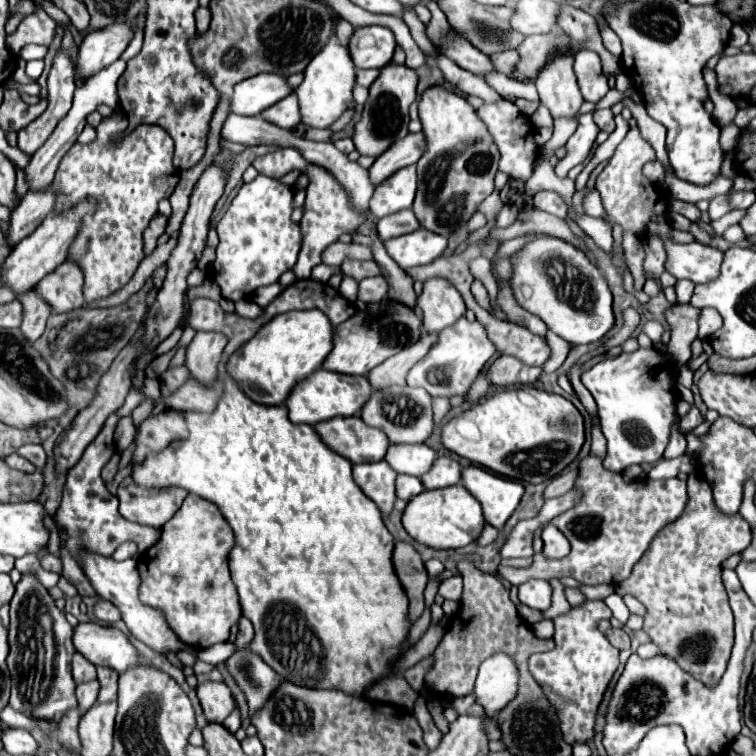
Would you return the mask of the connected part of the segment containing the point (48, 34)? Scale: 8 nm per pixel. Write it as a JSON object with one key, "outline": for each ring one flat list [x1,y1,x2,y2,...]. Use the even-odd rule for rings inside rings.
{"outline":[[36,4,36,10,18,24,18,30,6,40,6,44,14,54,18,54,24,44,50,46,50,42,54,40,56,28,58,24,44,12,40,4]]}

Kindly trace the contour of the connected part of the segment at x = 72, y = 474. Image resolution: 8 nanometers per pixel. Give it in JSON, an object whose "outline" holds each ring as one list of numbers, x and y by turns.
{"outline":[[112,414,108,416,108,420,104,422,104,428,100,430,100,434,88,444,88,448,84,450,82,458,78,464,74,464,68,470,68,478,66,478,66,486,64,486,64,496,60,502,60,508,54,516,54,524,58,530,66,532,66,550,72,554,74,560,78,560,78,552,80,550,88,550,88,552,98,552,102,556,112,556,112,552,122,544,122,542,136,542,140,552,146,552,150,546,154,546,160,538,160,528,152,528,152,526,142,526,142,524,134,524,128,522,120,516,118,512,118,500,116,496,112,496,102,478,100,478,100,470,102,466,110,460,110,456,116,452,114,446,114,430,118,424,118,416]]}

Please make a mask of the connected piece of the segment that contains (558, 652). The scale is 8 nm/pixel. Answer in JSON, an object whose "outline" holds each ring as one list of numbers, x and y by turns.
{"outline":[[588,600,584,606,572,608,570,612,554,618,554,650,530,656,530,674,540,684,550,706,556,708,562,736,570,746,576,742,586,744,594,738,594,724,602,696,620,664,618,650,596,628,602,618,612,618,610,608,602,600]]}

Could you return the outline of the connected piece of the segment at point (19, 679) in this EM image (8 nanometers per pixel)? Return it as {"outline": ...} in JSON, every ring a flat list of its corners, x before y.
{"outline":[[30,574,22,576,22,580,16,584,16,594,10,600,10,654,8,654,8,668,12,672,12,696,10,704,18,712,32,716,36,720,54,720,60,722,60,718,76,708,76,696,74,696,74,680,72,680,72,656,74,656,74,644,72,644,72,626,64,618,64,612,56,608,54,600,50,598,48,590]]}

